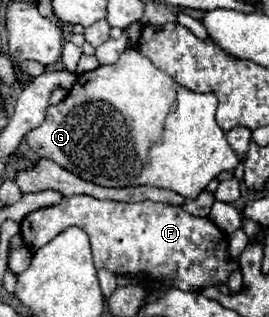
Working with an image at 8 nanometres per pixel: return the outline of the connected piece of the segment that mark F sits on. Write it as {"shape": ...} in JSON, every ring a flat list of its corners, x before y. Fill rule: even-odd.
{"shape":[[90,195,64,197,58,205,30,213,20,225,20,235,34,253,72,225,88,233,98,269,106,267,118,275,142,275,154,281,154,285,170,279,178,289,202,291,208,285,226,283,238,267,236,261,228,261,228,237,210,219,192,217,182,207,154,201,118,203,100,201]]}

